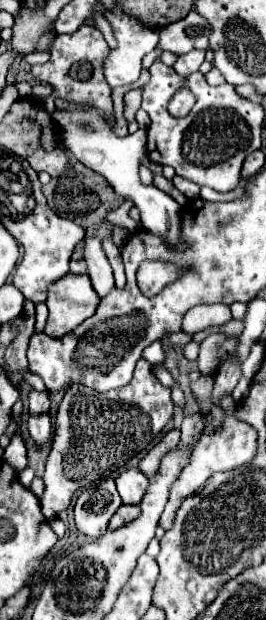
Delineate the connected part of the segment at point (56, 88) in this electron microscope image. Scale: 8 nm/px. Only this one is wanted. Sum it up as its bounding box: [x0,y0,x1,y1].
[31,24,113,114]

